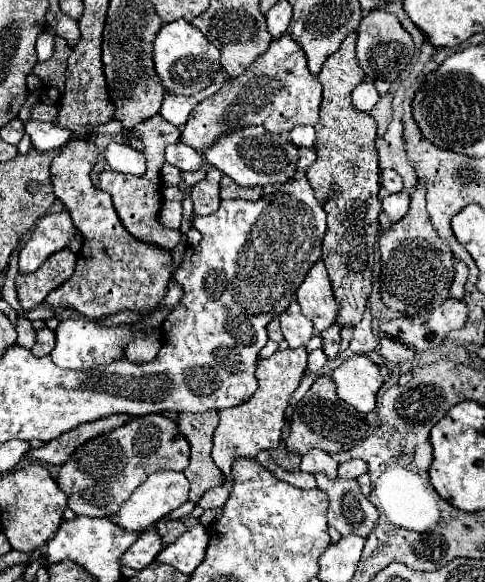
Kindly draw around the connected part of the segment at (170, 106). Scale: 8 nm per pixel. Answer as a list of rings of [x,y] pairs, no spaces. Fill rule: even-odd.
[[[221,73],[219,79],[215,79],[215,83],[211,83],[207,89],[199,91],[197,95],[191,95],[191,97],[185,97],[185,95],[173,95],[173,93],[167,93],[165,99],[163,99],[163,105],[161,105],[161,115],[175,127],[181,127],[185,125],[189,113],[209,95],[213,95],[217,89],[221,89],[221,85],[227,81],[227,75]]]

